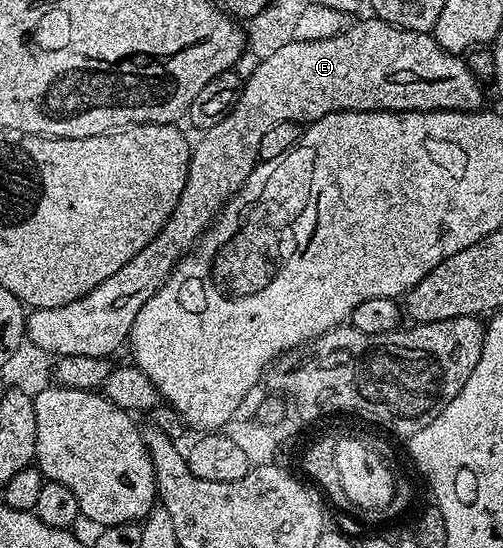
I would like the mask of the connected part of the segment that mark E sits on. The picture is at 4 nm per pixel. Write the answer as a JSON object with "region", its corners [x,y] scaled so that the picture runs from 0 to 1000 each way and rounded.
{"region":[[[748,31],[732,33],[734,35],[718,35],[712,42],[696,40],[678,62],[642,68],[634,75],[602,75],[600,71],[584,69],[577,73],[571,82],[563,82],[559,89],[547,91],[547,97],[541,97],[539,102],[517,109],[517,113],[509,117],[513,122],[497,133],[495,144],[491,137],[469,188],[465,188],[461,199],[443,214],[443,221],[435,221],[435,228],[419,228],[417,232],[406,234],[402,246],[408,248],[404,248],[394,261],[388,261],[388,266],[382,270],[376,286],[376,314],[372,316],[372,330],[364,338],[360,363],[348,374],[348,381],[340,389],[332,411],[306,432],[300,440],[300,447],[292,447],[292,454],[268,462],[268,469],[260,476],[252,476],[252,484],[245,484],[245,491],[237,491],[237,498],[213,505],[213,513],[205,513],[205,520],[189,520],[189,527],[181,527],[181,535],[173,535],[165,544],[141,549],[133,557],[78,560],[60,566],[54,575],[56,624],[82,631],[105,651],[163,648],[165,651],[197,651],[199,655],[207,655],[223,650],[223,641],[233,641],[239,633],[247,635],[256,609],[260,608],[260,593],[268,593],[268,578],[276,578],[276,564],[284,564],[284,557],[292,557],[292,549],[302,538],[336,511],[336,502],[344,496],[344,485],[348,485],[366,465],[374,465],[376,460],[384,456],[392,438],[414,422],[416,409],[437,392],[439,380],[447,376],[449,367],[487,336],[491,323],[499,323],[505,305],[509,305],[515,296],[511,286],[515,279],[515,257],[523,257],[523,248],[547,228],[555,228],[563,221],[612,228],[626,223],[628,217],[640,217],[650,206],[666,206],[668,203],[946,203],[958,193],[956,162],[960,162],[960,151],[938,137],[938,130],[930,124],[922,106],[905,102],[895,97],[895,93],[883,93],[877,84],[869,80],[859,62],[841,57],[811,57],[799,49],[779,49],[775,42],[763,42],[759,35]]]}

